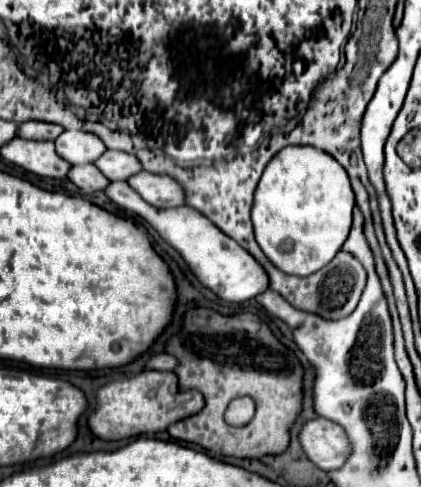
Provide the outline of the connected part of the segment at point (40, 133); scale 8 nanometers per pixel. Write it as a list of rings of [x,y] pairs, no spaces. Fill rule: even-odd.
[[[26,121],[20,125],[18,137],[34,139],[34,141],[54,141],[64,131],[62,125],[42,123],[42,121]]]

